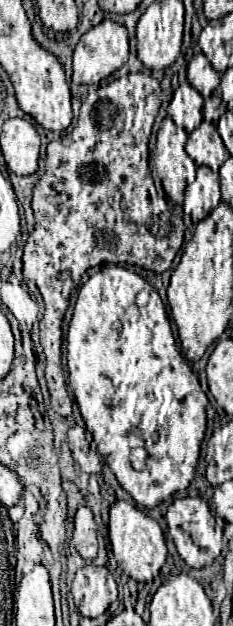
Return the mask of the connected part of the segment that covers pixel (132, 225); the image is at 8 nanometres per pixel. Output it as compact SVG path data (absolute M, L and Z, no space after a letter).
M136 72L136 74L126 74L126 76L120 76L116 80L112 80L110 84L104 84L100 86L98 90L90 92L88 98L84 100L82 104L82 110L80 110L80 116L78 116L78 124L76 128L59 140L52 141L48 144L46 150L45 159L45 172L44 176L36 182L34 186L34 192L32 192L32 210L34 210L34 218L36 218L36 226L24 246L24 276L34 280L42 298L44 298L44 316L39 322L40 328L40 344L44 348L44 354L46 354L46 382L48 382L48 390L50 390L50 400L52 400L52 410L64 418L70 418L72 416L72 398L68 396L68 388L66 388L66 378L62 374L62 318L64 318L64 312L68 308L68 280L77 286L82 278L82 274L88 270L88 268L94 268L94 266L100 266L100 264L132 264L132 266L140 266L144 270L152 270L152 272L166 272L170 266L172 266L172 260L176 256L176 252L180 250L182 242L184 242L184 222L182 222L182 216L176 214L170 206L167 206L167 200L164 197L159 197L156 187L154 185L153 178L148 167L149 149L148 141L150 138L150 132L152 132L152 126L154 126L154 120L158 116L158 110L160 110L160 82L156 78L152 78L150 74L144 74L144 72Z

